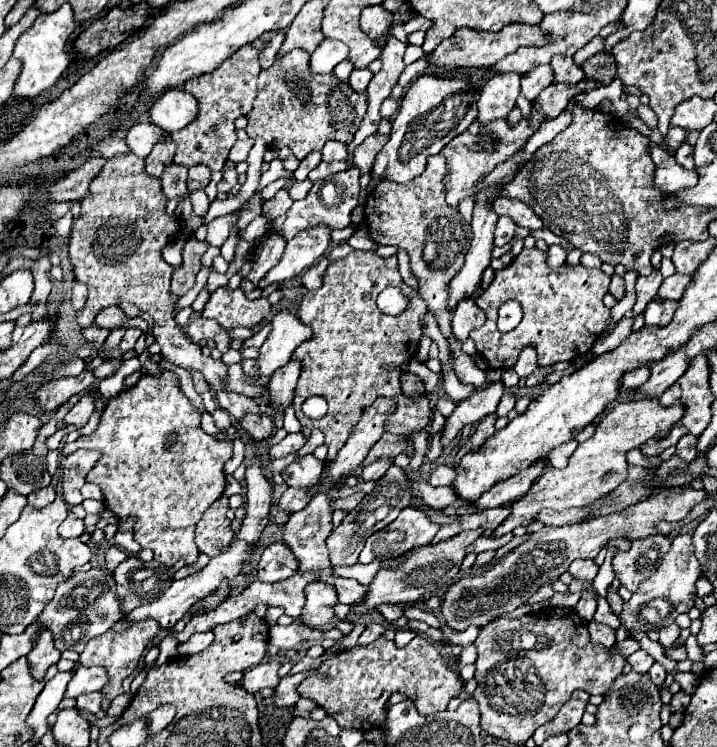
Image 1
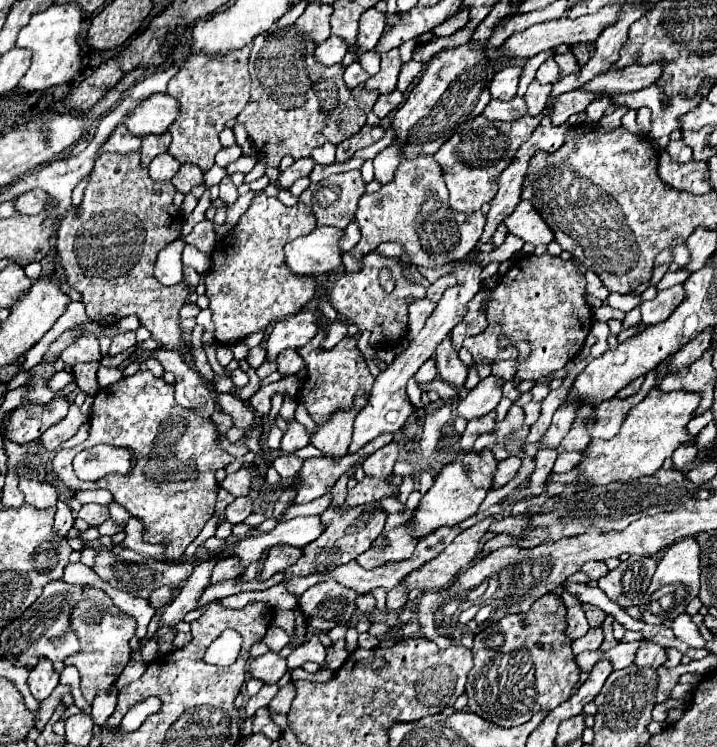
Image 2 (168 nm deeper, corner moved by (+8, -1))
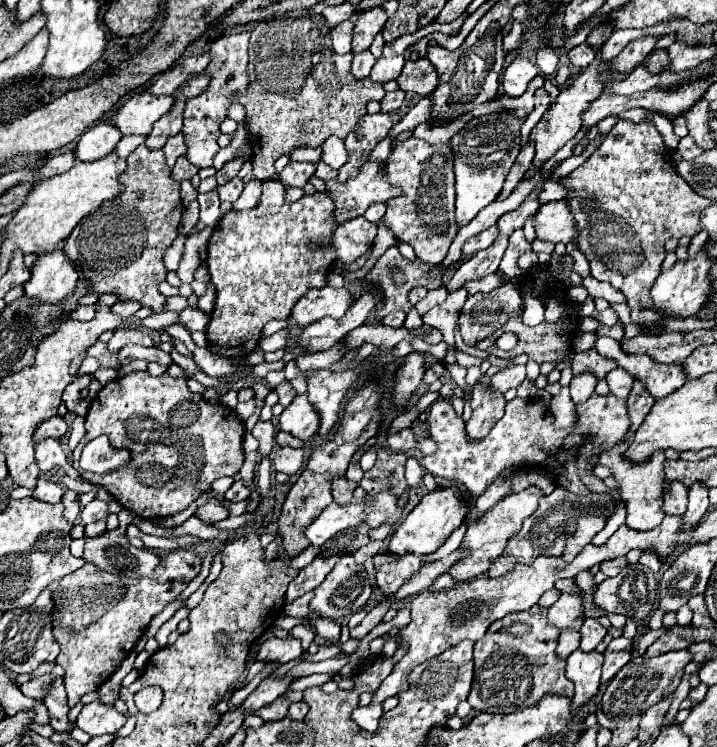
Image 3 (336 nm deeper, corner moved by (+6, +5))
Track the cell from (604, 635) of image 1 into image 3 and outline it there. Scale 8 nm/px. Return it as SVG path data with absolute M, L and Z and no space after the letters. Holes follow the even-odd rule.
M586 619L582 629L580 629L580 635L582 635L580 649L582 651L590 651L590 649L594 649L604 639L606 629L596 619Z

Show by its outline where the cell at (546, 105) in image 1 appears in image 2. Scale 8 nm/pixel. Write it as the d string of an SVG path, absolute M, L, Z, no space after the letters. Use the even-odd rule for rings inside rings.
M658 63L654 65L630 65L624 69L608 69L600 75L596 75L594 79L590 79L588 83L584 83L580 89L590 91L590 93L606 93L606 95L614 95L614 93L622 93L622 91L638 91L642 87L648 87L654 83L654 79L658 79Z

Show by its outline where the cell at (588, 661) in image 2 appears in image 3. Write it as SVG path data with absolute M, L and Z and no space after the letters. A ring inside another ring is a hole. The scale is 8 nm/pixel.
M576 649L566 659L566 677L574 681L574 689L576 689L572 705L582 707L596 695L600 685L602 663L604 663L604 657L598 651L586 653L580 649Z

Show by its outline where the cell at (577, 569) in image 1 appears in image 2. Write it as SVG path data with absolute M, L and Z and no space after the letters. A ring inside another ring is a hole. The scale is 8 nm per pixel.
M588 561L588 563L584 563L584 565L580 567L580 571L582 571L584 575L588 575L588 579L600 579L602 575L606 575L608 567L604 565L604 561Z

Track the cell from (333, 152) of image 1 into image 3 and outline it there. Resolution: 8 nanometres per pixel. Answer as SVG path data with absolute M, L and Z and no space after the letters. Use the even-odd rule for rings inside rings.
M338 137L326 139L322 145L322 161L332 169L340 169L348 161L348 151L344 147L344 141Z

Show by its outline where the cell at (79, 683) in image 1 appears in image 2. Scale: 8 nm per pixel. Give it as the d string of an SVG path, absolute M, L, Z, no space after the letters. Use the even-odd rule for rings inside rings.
M58 685L58 687L52 691L52 695L40 703L40 711L38 711L38 715L34 717L34 719L36 719L36 729L42 731L42 727L44 727L46 721L52 717L52 713L56 711L56 707L62 703L62 697L64 697L66 693L70 693L70 691L72 691L70 685Z

